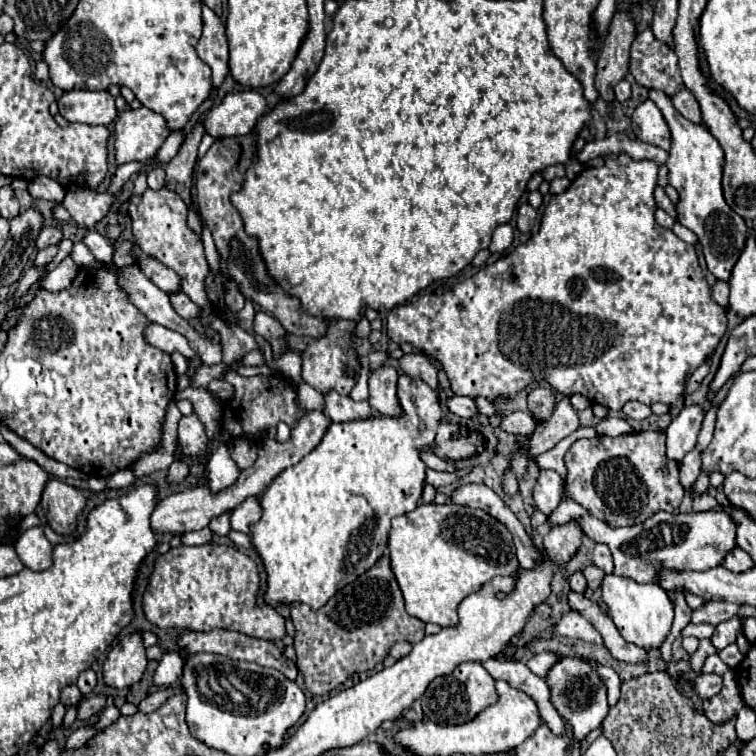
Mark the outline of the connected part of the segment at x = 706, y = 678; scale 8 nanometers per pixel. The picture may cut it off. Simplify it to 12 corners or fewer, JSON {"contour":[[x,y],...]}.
{"contour":[[700,675],[694,689],[702,699],[722,689],[720,675]]}

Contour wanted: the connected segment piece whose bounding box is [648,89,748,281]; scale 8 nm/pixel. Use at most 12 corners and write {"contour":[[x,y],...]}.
{"contour":[[660,91],[678,223],[728,281],[748,235],[722,197],[724,151]]}

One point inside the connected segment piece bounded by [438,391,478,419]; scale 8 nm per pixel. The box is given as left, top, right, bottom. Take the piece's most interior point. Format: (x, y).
(464, 407)

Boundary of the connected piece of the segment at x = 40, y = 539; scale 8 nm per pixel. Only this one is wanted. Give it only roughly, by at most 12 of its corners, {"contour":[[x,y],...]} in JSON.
{"contour":[[42,527],[20,535],[16,553],[24,567],[46,571],[52,543]]}

